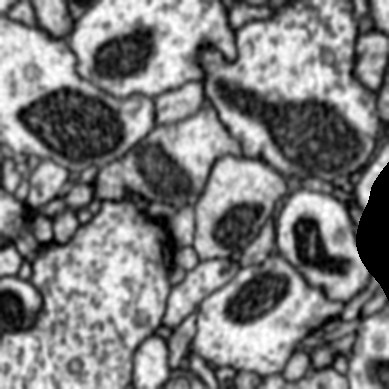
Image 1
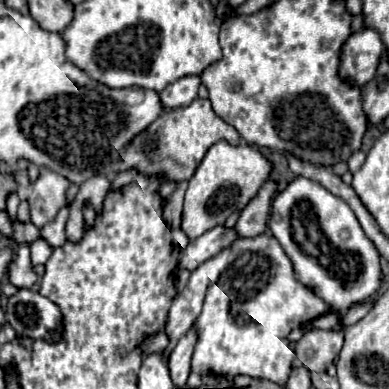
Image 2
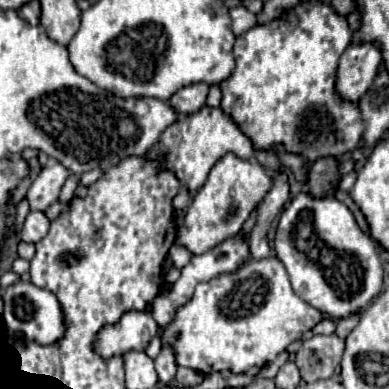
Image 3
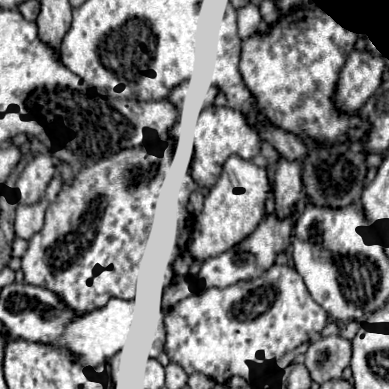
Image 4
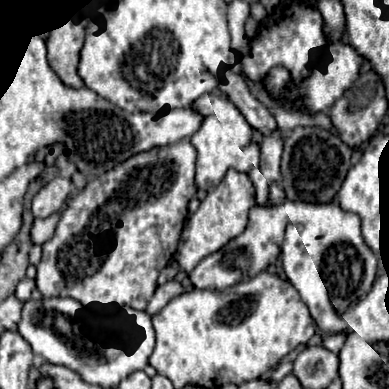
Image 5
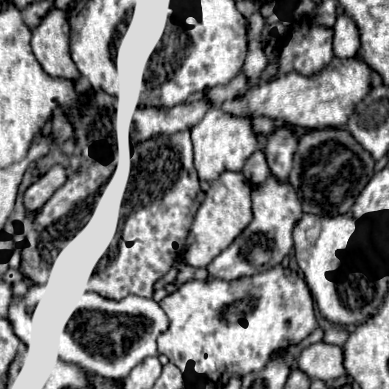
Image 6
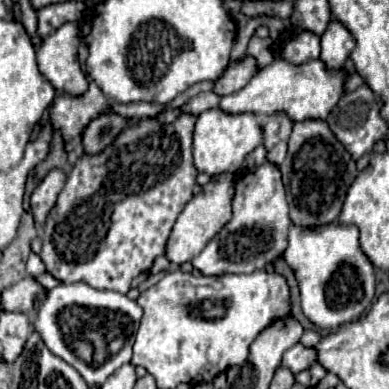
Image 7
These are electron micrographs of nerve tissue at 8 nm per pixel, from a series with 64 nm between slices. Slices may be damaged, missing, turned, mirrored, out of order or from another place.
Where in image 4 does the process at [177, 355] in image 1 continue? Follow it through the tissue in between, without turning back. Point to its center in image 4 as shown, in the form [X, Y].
[175, 380]

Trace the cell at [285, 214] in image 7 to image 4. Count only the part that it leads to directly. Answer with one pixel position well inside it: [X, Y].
[257, 255]

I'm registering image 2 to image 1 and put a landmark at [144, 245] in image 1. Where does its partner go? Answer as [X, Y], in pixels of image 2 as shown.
[153, 253]

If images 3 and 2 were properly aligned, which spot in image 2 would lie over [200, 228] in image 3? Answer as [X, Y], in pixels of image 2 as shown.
[194, 211]

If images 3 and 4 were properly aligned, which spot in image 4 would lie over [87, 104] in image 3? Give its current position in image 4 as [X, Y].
[76, 98]

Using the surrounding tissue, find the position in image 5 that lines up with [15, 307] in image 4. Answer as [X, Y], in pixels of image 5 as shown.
[33, 321]

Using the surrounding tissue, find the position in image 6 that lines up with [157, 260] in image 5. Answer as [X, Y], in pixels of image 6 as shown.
[165, 258]

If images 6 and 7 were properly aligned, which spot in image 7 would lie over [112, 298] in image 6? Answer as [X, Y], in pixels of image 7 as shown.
[96, 295]

